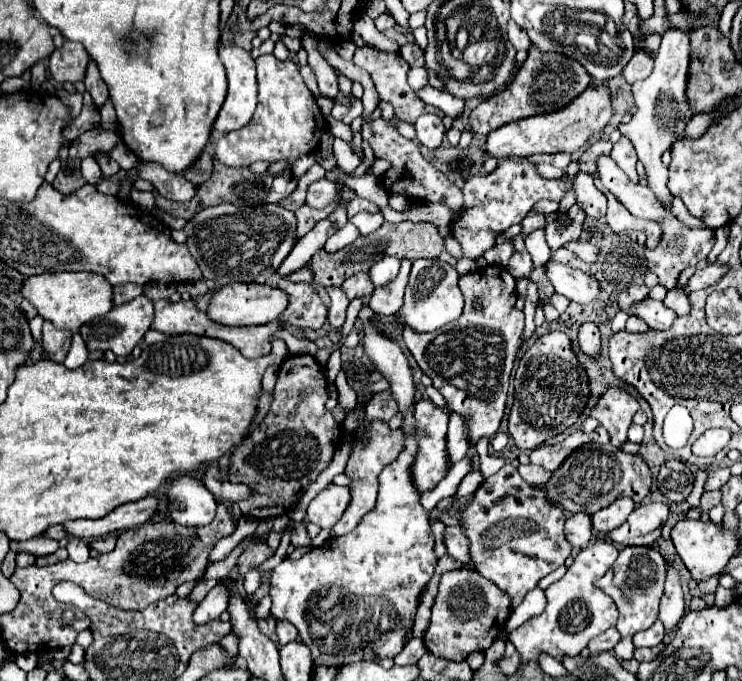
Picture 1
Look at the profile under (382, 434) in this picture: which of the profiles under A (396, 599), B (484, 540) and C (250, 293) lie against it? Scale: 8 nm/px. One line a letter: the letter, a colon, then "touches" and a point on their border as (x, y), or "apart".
A: touches (377, 487)
B: apart
C: apart

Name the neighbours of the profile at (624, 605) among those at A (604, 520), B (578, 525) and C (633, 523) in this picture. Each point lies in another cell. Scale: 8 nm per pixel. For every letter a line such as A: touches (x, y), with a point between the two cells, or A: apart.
A: apart
B: apart
C: touches (637, 545)

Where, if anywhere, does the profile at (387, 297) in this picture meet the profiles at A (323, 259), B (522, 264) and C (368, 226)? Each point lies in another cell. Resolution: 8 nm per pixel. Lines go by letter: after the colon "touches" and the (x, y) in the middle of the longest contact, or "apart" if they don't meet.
A: touches (407, 257)
B: apart
C: apart

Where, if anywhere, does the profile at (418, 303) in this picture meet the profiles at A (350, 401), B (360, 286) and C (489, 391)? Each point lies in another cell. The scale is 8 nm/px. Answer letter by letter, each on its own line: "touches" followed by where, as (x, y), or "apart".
A: apart
B: apart
C: touches (445, 324)

